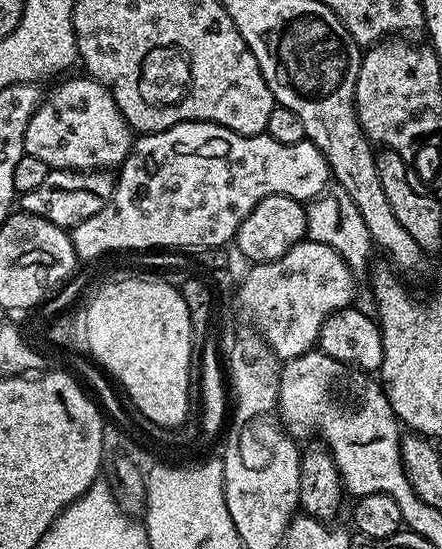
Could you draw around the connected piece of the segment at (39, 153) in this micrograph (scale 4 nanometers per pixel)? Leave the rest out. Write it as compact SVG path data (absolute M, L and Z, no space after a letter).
M87 74L79 75L73 80L61 79L61 84L41 99L26 126L24 154L42 158L49 170L95 172L119 169L132 151L134 129L118 110L106 86Z

